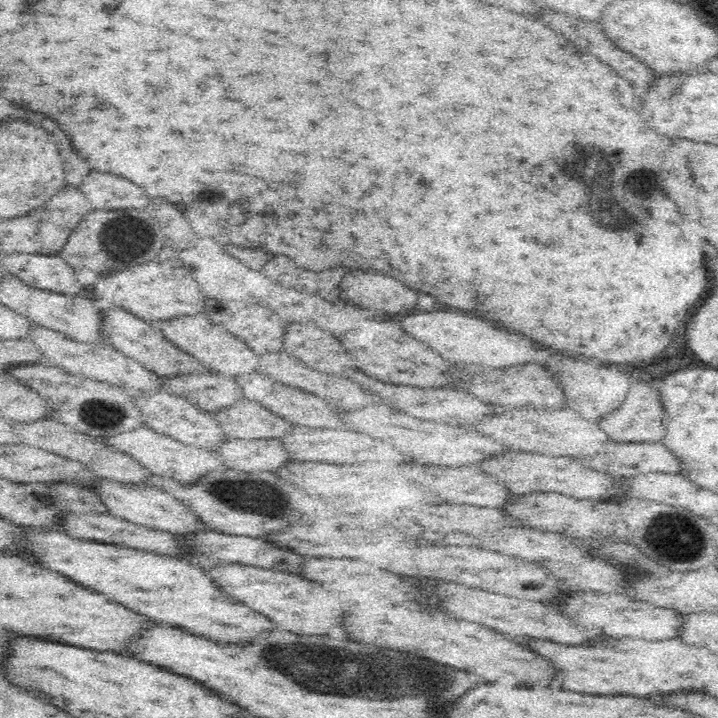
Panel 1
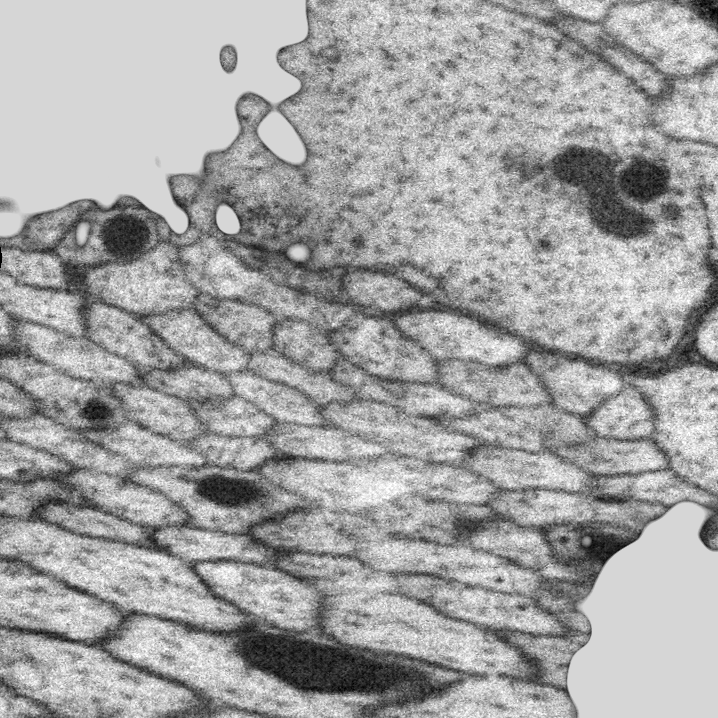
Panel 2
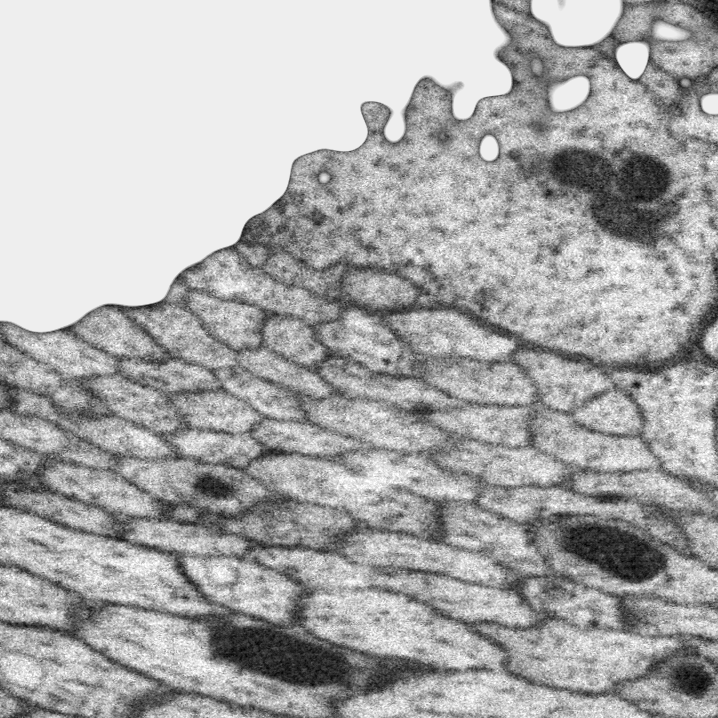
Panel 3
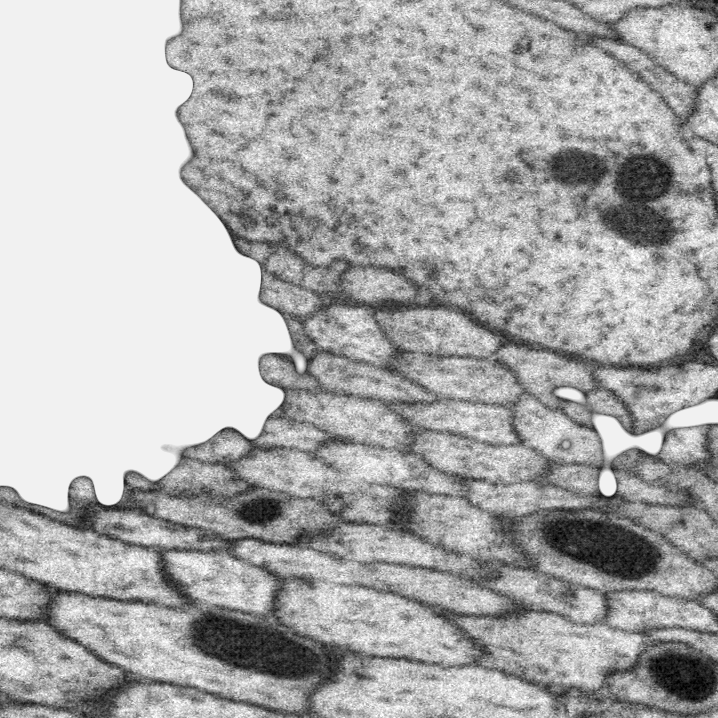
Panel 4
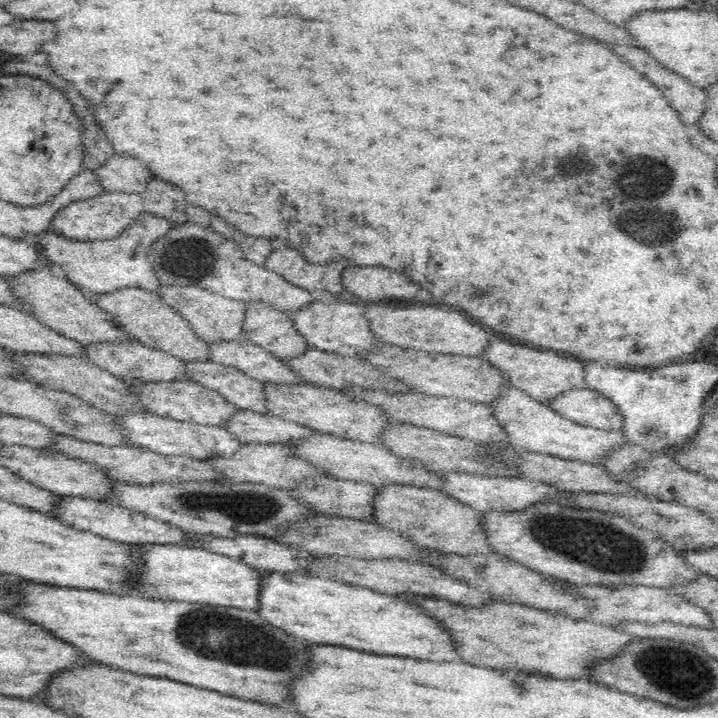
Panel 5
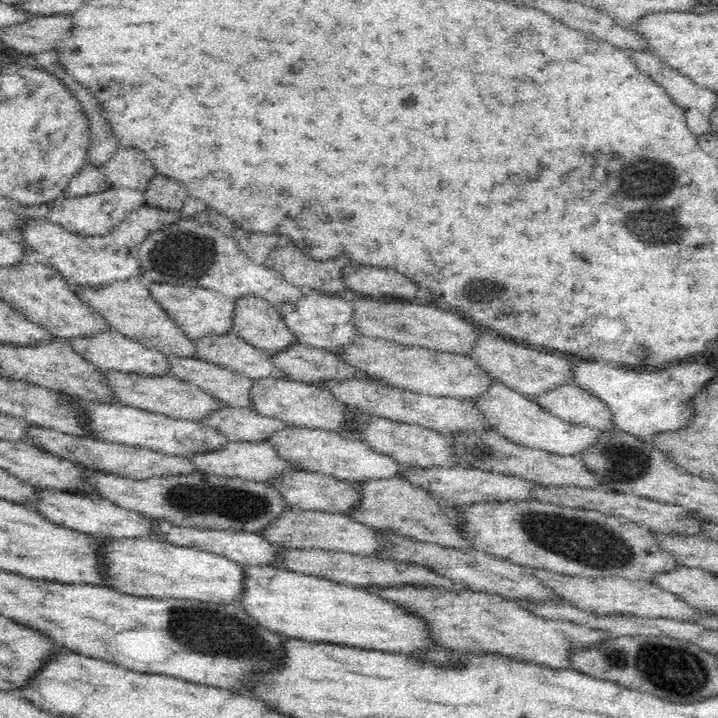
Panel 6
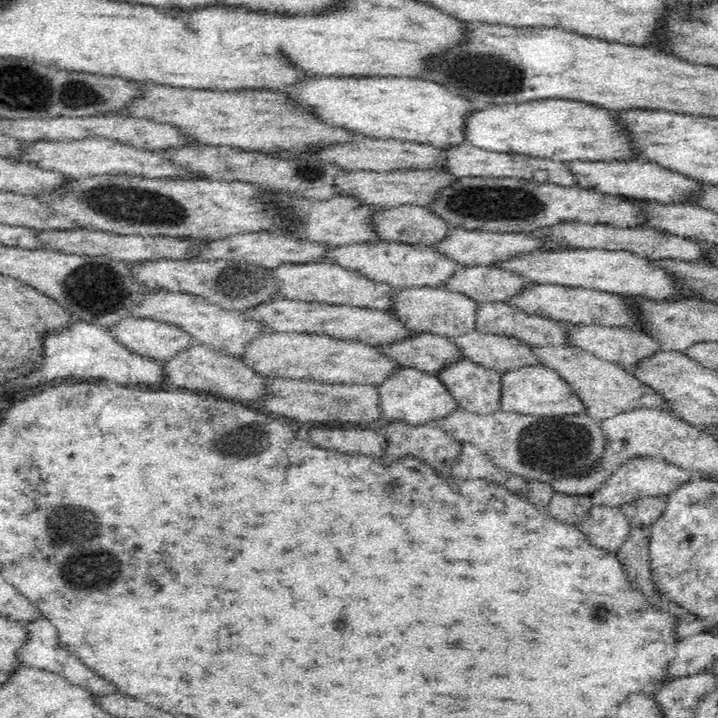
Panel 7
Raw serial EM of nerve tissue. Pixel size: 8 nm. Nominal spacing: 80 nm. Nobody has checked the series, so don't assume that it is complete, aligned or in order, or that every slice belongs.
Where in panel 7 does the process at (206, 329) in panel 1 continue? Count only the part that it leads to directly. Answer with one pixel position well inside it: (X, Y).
(603, 387)

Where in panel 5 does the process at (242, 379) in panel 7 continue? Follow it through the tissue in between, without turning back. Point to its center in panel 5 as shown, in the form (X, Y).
(543, 374)

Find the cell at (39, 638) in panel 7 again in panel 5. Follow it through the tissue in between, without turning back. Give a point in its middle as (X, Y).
(686, 99)

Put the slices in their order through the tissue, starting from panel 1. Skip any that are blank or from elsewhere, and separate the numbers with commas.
1, 2, 3, 4, 5, 6, 7

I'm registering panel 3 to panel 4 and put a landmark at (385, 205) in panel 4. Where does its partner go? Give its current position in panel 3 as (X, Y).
(385, 205)

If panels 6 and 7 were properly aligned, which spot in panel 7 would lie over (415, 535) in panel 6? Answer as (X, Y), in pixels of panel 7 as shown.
(284, 190)

